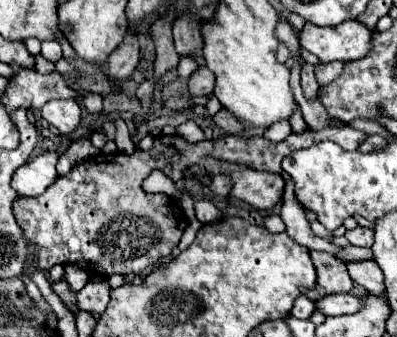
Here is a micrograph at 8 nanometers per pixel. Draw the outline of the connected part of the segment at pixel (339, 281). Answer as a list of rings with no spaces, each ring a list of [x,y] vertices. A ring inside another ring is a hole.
[[[311,250],[313,264],[317,268],[317,286],[313,290],[301,290],[311,302],[317,302],[329,294],[347,294],[353,290],[353,280],[343,262],[327,252]]]

